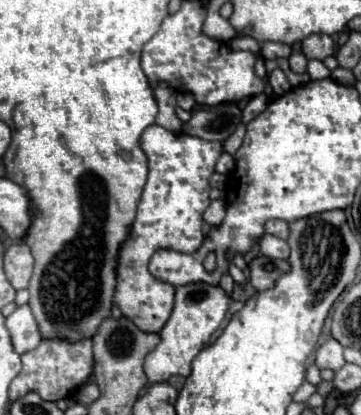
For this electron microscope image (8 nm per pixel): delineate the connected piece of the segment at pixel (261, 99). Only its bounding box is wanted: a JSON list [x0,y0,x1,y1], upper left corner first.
[242,93,268,125]

